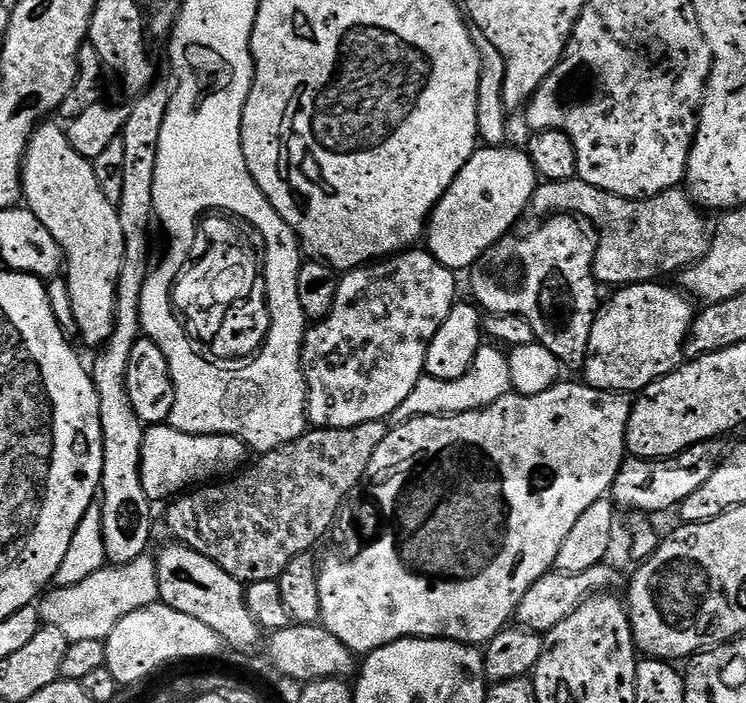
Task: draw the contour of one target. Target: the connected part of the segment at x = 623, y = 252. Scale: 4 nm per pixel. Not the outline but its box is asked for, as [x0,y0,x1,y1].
[530,178,710,286]

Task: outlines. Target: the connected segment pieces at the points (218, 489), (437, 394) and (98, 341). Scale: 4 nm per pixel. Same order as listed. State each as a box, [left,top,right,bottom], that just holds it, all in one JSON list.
[[167,420,390,586],[391,346,512,424],[22,122,126,350]]

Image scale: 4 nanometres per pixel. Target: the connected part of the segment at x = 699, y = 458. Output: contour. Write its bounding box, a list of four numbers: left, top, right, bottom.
[610,438,730,514]

